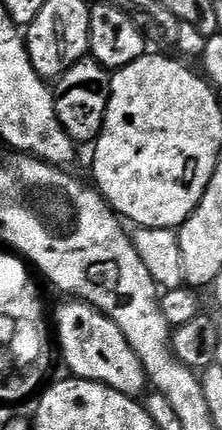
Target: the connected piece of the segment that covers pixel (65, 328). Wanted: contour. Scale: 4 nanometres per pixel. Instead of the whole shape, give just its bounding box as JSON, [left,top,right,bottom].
[55,299,147,398]

